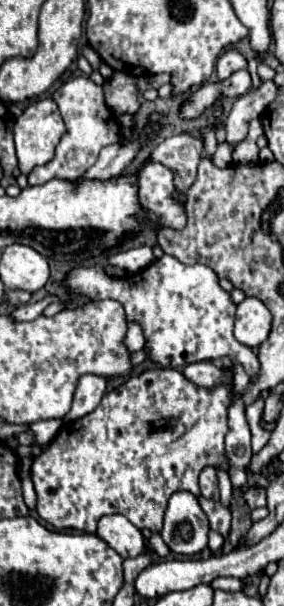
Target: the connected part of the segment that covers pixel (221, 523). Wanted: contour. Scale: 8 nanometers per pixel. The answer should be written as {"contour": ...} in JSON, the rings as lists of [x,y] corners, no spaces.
{"contour":[[[208,499],[208,501],[200,501],[204,513],[208,515],[210,519],[210,527],[214,531],[218,531],[224,539],[228,539],[228,533],[230,533],[230,517],[228,517],[228,509],[224,509],[218,501],[214,499]]]}

